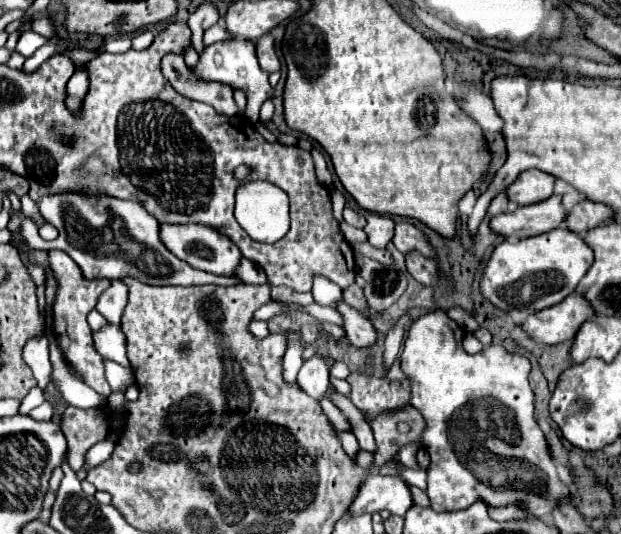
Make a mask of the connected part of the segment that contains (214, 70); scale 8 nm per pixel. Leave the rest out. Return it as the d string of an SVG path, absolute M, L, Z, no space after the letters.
M228 38L224 42L214 42L212 46L206 46L204 54L200 56L198 66L194 72L208 82L224 82L232 88L242 88L244 94L248 96L248 106L246 106L246 116L252 118L252 122L258 122L258 112L264 100L272 98L272 86L268 84L268 74L258 64L256 58L256 46L252 40L242 40L242 38Z

